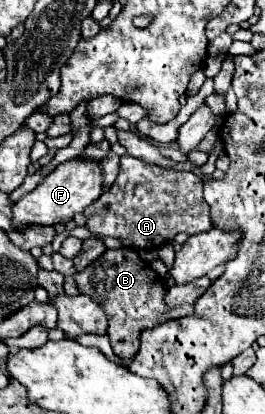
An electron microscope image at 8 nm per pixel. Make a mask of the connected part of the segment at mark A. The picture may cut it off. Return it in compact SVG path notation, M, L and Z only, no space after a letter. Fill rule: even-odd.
M128 154L120 158L120 174L110 190L102 194L102 200L94 202L94 208L86 208L84 216L92 234L118 238L124 248L134 250L160 248L174 240L178 232L200 234L212 228L210 210L202 198L202 180L194 172L166 170Z

